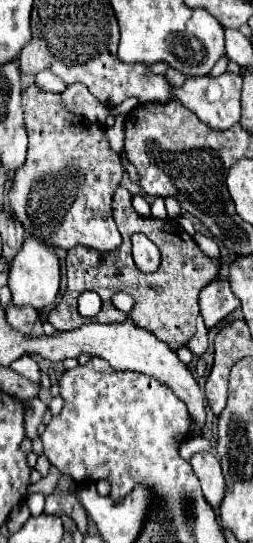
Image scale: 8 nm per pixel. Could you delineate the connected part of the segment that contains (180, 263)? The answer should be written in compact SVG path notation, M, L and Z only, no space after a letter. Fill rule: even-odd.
M117 188L113 196L113 218L123 236L121 248L101 254L99 250L89 250L77 246L67 254L67 290L57 302L57 306L49 312L49 322L57 330L73 330L83 326L85 322L125 322L131 318L137 326L143 326L151 334L155 334L161 342L169 348L177 350L187 346L189 340L197 332L197 316L199 316L199 292L213 282L219 274L219 262L207 258L195 240L179 226L169 220L155 220L155 218L141 218L131 208L131 194L125 188ZM141 232L151 242L157 244L161 252L161 268L155 274L143 274L137 270L133 256L131 256L131 234ZM85 290L95 290L101 296L103 308L93 318L83 318L77 310L77 298ZM117 292L127 292L135 298L135 308L125 314L113 306L113 296Z

